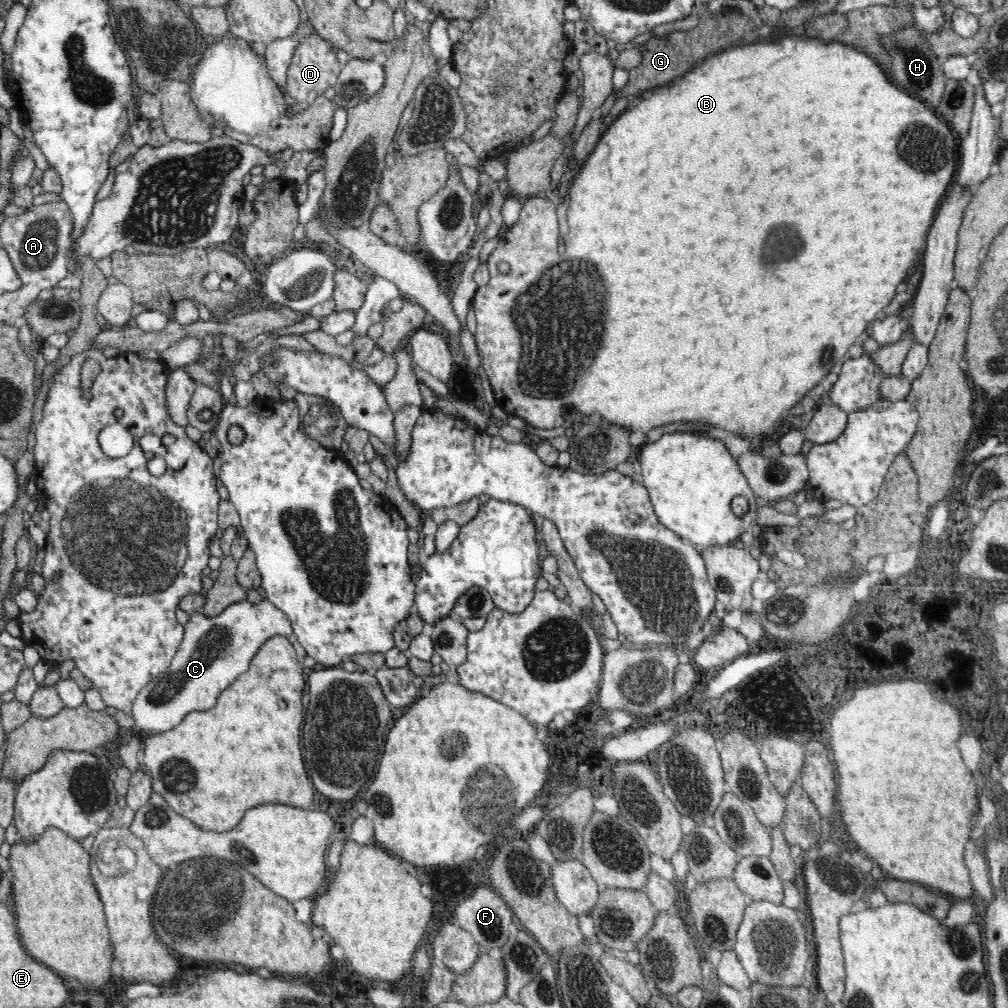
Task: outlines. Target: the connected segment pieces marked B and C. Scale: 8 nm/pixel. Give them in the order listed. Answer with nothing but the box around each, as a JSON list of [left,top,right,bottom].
[[474,31,958,442],[131,597,307,734]]

